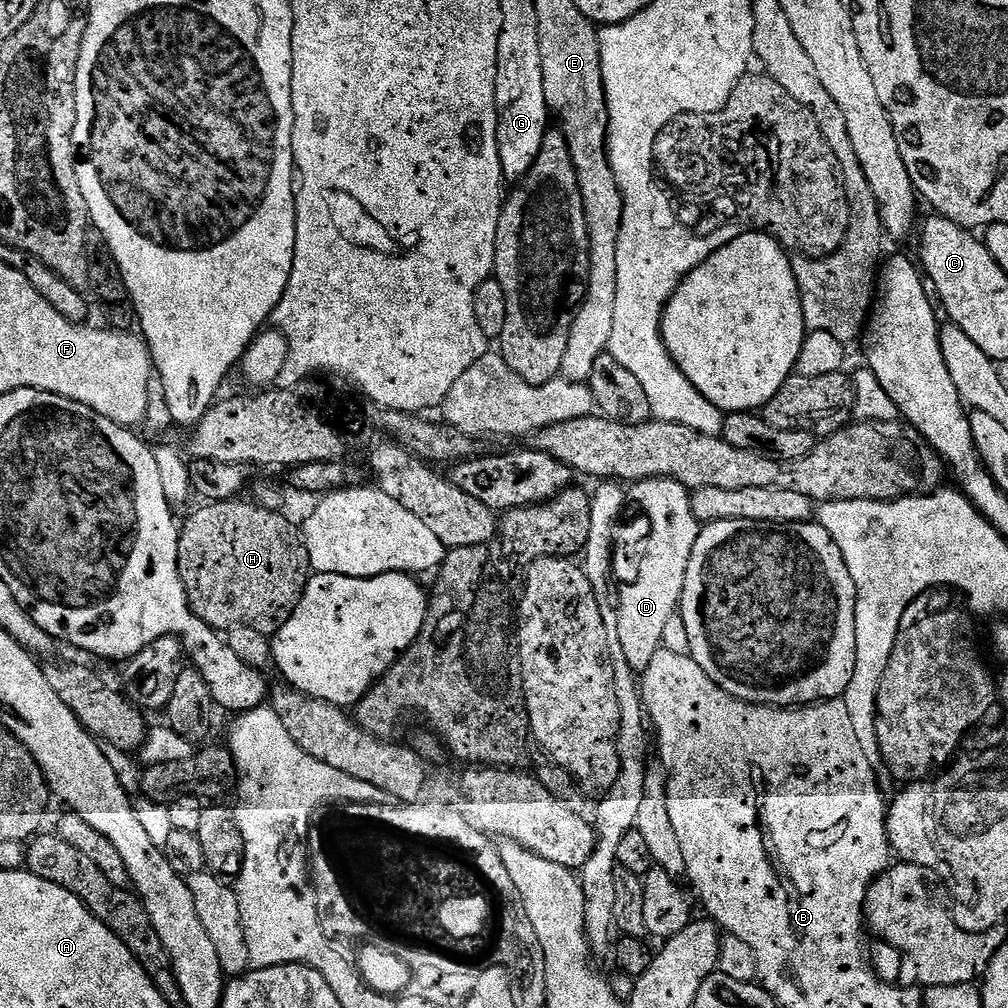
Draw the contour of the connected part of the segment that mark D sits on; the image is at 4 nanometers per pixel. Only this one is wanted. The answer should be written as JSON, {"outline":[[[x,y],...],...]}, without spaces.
{"outline":[[[650,478],[638,480],[631,485],[630,498],[641,501],[648,513],[651,513],[655,535],[652,536],[651,549],[648,551],[643,569],[639,571],[638,580],[633,585],[621,587],[618,592],[616,613],[618,614],[618,642],[622,642],[622,654],[626,654],[626,662],[637,674],[642,674],[646,666],[654,658],[654,654],[662,648],[662,630],[666,630],[666,622],[671,616],[677,615],[682,586],[686,586],[686,570],[690,562],[690,554],[694,554],[694,542],[698,542],[701,525],[694,518],[692,497],[689,489],[683,488],[678,482],[666,478]]]}

